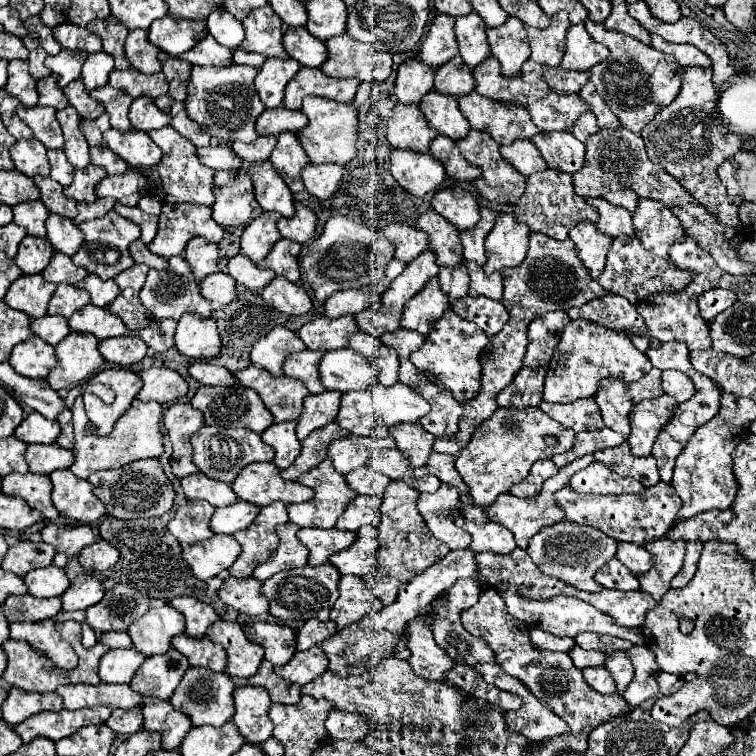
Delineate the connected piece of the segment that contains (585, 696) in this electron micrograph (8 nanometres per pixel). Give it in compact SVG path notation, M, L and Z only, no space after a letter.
M494 588L482 590L478 604L462 612L462 624L472 636L482 638L494 650L496 664L506 674L518 678L542 704L556 712L570 726L572 734L590 732L594 726L612 720L620 712L628 712L624 698L618 694L598 694L588 688L582 672L572 664L568 654L536 650L528 640L528 626L506 612L506 604Z

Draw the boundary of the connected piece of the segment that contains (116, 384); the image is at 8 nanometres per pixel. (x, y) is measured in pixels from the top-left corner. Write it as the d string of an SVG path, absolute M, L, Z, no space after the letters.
M110 368L110 370L102 370L98 372L92 382L102 382L108 384L116 396L118 396L118 418L130 408L132 400L136 398L138 390L142 388L142 380L138 374L126 370L126 368Z

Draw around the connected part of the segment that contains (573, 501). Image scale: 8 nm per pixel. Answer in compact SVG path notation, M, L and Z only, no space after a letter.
M658 482L656 486L640 494L626 494L626 496L588 496L574 492L570 486L564 486L554 494L554 498L556 506L564 510L566 522L592 526L612 536L614 540L630 542L636 546L644 546L652 540L662 538L664 532L668 532L668 528L676 522L676 516L682 510L682 500L670 482Z

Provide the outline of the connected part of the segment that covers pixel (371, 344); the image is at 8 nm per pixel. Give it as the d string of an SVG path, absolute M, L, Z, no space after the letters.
M356 332L350 336L350 348L378 368L380 384L392 386L398 382L398 356L394 348L384 346L378 338L364 332Z

